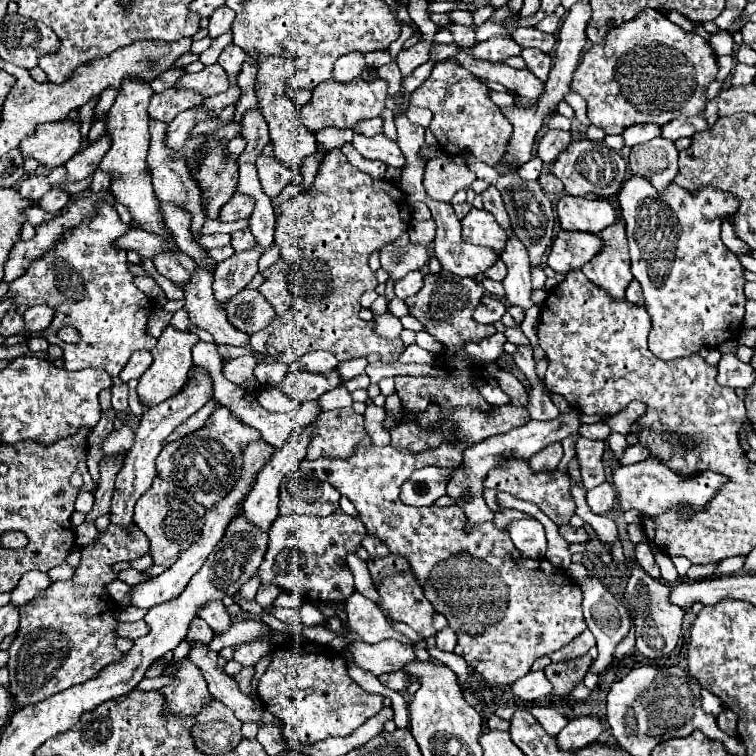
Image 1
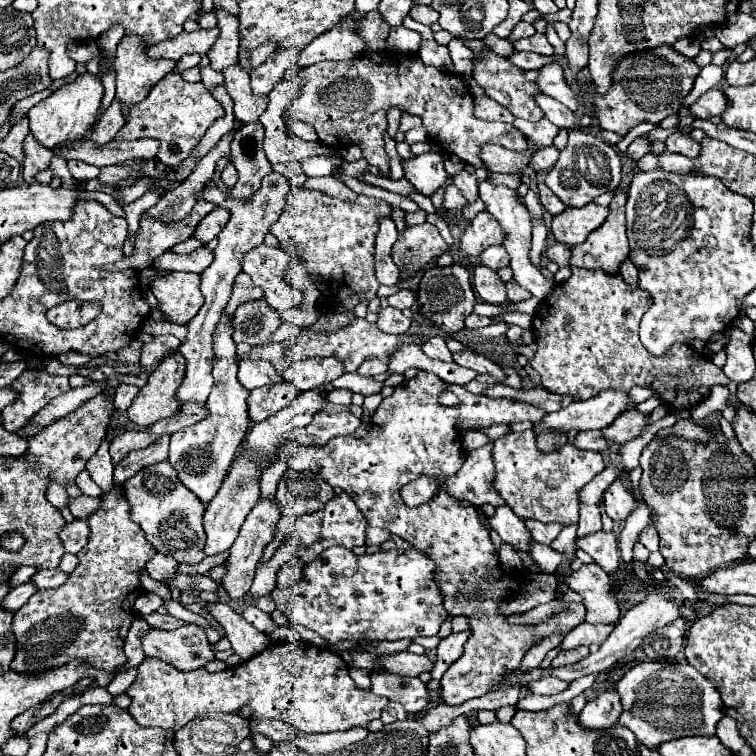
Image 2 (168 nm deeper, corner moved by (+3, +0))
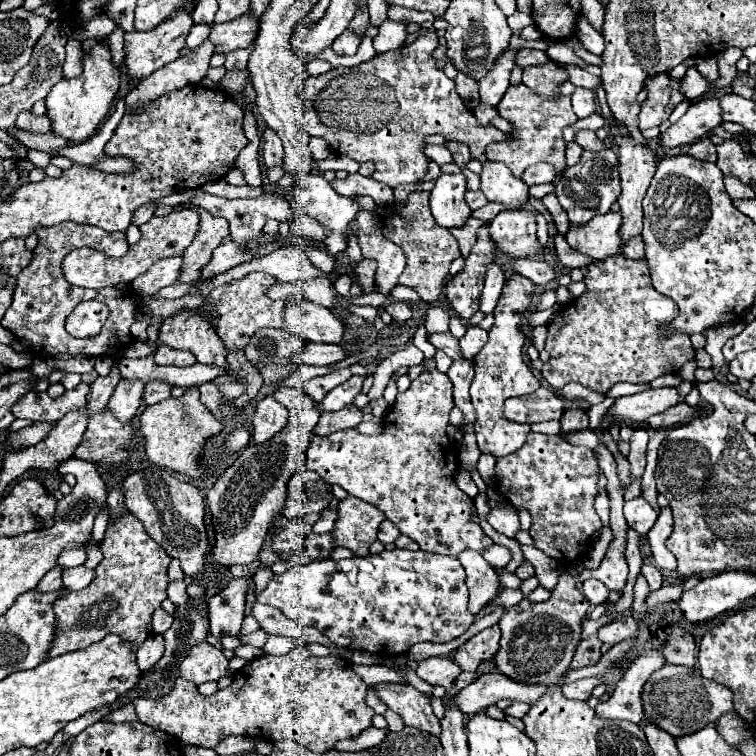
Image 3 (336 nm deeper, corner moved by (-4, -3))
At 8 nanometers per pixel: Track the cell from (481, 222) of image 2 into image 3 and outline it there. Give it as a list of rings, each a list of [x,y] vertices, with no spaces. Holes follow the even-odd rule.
[[[529,206],[525,212],[499,212],[489,224],[491,240],[497,250],[509,256],[533,258],[545,256],[545,246],[539,244],[535,234],[535,208]]]

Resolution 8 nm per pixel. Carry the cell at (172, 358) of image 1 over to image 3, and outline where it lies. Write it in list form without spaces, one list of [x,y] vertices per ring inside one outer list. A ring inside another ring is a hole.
[[[187,386],[185,394],[179,398],[169,396],[165,400],[161,400],[159,404],[147,406],[145,412],[139,416],[139,424],[141,424],[141,432],[145,436],[147,458],[165,468],[185,472],[191,478],[197,478],[203,474],[203,470],[197,464],[203,442],[209,436],[221,432],[221,428],[223,428],[221,422],[217,418],[213,418],[213,414],[199,402],[197,386]]]

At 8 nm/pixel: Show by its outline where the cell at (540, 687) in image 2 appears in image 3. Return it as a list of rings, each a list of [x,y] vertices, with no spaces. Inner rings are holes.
[[[585,678],[585,680],[577,680],[577,682],[571,682],[571,684],[565,684],[561,688],[563,696],[565,698],[573,698],[573,700],[589,700],[591,696],[591,690],[601,684],[603,680],[593,680],[593,678]]]

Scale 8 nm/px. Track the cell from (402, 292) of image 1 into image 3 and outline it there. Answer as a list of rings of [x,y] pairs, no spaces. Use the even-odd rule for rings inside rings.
[[[391,300],[385,310],[399,322],[405,322],[411,318],[411,304],[407,304],[407,302],[393,302]]]

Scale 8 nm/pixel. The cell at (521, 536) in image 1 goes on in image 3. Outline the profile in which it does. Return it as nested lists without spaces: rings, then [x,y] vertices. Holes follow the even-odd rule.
[[[509,506],[509,508],[493,508],[487,520],[499,534],[505,534],[509,538],[515,538],[515,534],[521,530],[519,512],[513,506]]]

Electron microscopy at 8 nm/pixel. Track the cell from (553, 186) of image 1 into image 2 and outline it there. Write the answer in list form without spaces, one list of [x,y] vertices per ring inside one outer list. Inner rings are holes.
[[[538,183],[538,199],[552,217],[556,217],[558,213],[562,213],[562,209],[566,209],[566,205],[544,183]]]

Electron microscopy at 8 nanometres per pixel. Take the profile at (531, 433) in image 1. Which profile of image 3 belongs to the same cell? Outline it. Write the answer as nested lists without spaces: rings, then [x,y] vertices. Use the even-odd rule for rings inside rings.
[[[657,388],[641,394],[621,396],[613,402],[613,406],[605,412],[603,422],[639,422],[643,424],[649,416],[665,412],[667,408],[679,402],[679,394],[675,388]]]

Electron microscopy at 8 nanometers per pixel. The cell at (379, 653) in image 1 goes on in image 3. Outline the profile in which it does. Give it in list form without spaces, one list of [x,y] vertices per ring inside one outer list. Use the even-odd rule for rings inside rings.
[[[433,656],[427,658],[423,662],[419,662],[417,668],[417,676],[425,682],[429,682],[431,686],[439,684],[443,688],[451,688],[451,682],[461,674],[461,668],[457,668],[457,664],[451,658],[445,656]]]

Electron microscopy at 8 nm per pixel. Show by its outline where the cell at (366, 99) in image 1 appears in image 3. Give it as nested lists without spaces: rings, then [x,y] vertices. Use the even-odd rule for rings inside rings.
[[[437,34],[417,36],[409,46],[401,46],[397,50],[377,54],[375,58],[361,62],[357,66],[345,68],[337,66],[321,76],[311,76],[305,80],[305,114],[301,120],[303,130],[309,136],[321,136],[329,142],[331,151],[343,156],[349,156],[357,162],[375,162],[373,178],[385,182],[395,188],[399,184],[419,182],[427,172],[427,156],[423,154],[423,138],[427,134],[443,134],[447,140],[459,140],[469,146],[471,158],[479,158],[483,150],[493,142],[511,142],[509,134],[489,126],[481,128],[477,120],[473,120],[473,112],[467,110],[465,100],[457,94],[455,82],[445,76],[441,68],[437,68],[431,52],[438,46]]]

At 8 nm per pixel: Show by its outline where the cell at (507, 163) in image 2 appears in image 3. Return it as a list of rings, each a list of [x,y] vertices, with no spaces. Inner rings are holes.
[[[511,84],[507,88],[507,92],[503,94],[501,102],[497,104],[497,110],[503,118],[513,122],[513,126],[517,130],[511,134],[515,138],[513,142],[499,142],[499,144],[487,146],[487,150],[484,152],[487,160],[505,164],[517,178],[521,178],[525,168],[529,168],[537,162],[549,162],[557,168],[557,172],[563,172],[563,168],[565,168],[565,140],[563,140],[561,130],[565,126],[577,122],[577,116],[571,110],[569,96],[557,96],[557,98],[539,96],[525,84],[517,84],[517,86]]]

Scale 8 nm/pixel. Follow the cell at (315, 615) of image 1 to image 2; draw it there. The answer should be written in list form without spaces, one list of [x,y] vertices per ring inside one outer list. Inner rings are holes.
[[[330,547],[310,561],[310,565],[304,567],[303,574],[295,559],[285,563],[278,570],[276,589],[270,593],[270,599],[288,621],[316,631],[330,645],[340,641],[396,641],[404,637],[414,639],[420,635],[438,635],[440,625],[446,621],[448,613],[442,605],[442,591],[434,585],[434,569],[434,561],[414,547],[406,551],[390,549],[370,555],[354,555],[344,547]]]

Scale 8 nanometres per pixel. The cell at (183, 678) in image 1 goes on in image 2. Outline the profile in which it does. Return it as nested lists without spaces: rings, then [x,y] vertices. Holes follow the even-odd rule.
[[[298,641],[298,643],[272,643],[272,645],[268,645],[262,653],[250,657],[248,661],[244,661],[244,663],[240,663],[240,665],[236,665],[236,667],[224,669],[224,671],[220,671],[220,673],[208,673],[206,669],[196,669],[196,671],[184,673],[184,671],[172,669],[170,665],[166,665],[166,663],[160,661],[160,659],[150,659],[150,657],[146,657],[146,659],[138,665],[138,675],[136,675],[134,683],[128,687],[126,693],[128,693],[130,699],[132,699],[132,705],[128,707],[128,711],[132,713],[132,717],[134,717],[140,725],[144,725],[144,727],[162,727],[162,729],[170,729],[170,731],[178,731],[178,729],[182,729],[186,723],[190,723],[192,719],[206,717],[206,715],[210,715],[210,713],[240,713],[240,709],[246,707],[246,705],[252,709],[252,717],[258,719],[258,721],[260,721],[260,719],[280,719],[280,721],[286,721],[286,723],[290,723],[292,727],[296,727],[298,731],[304,731],[304,733],[348,731],[348,729],[352,729],[352,727],[366,727],[372,719],[380,719],[382,709],[388,705],[388,699],[386,699],[386,697],[378,697],[378,695],[374,695],[372,691],[360,691],[360,689],[356,689],[356,685],[354,685],[354,681],[352,681],[352,677],[350,677],[350,673],[348,673],[348,663],[346,663],[340,655],[336,655],[336,653],[330,651],[330,649],[320,649],[320,647],[314,647],[314,645],[304,643],[304,641]]]

